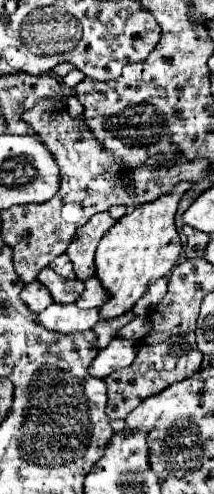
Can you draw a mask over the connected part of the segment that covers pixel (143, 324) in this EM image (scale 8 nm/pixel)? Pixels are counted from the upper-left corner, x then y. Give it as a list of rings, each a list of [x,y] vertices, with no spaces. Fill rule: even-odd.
[[[133,317],[125,327],[121,327],[117,331],[117,339],[133,339],[139,341],[141,337],[145,337],[145,333],[149,333],[149,321],[145,317]]]

